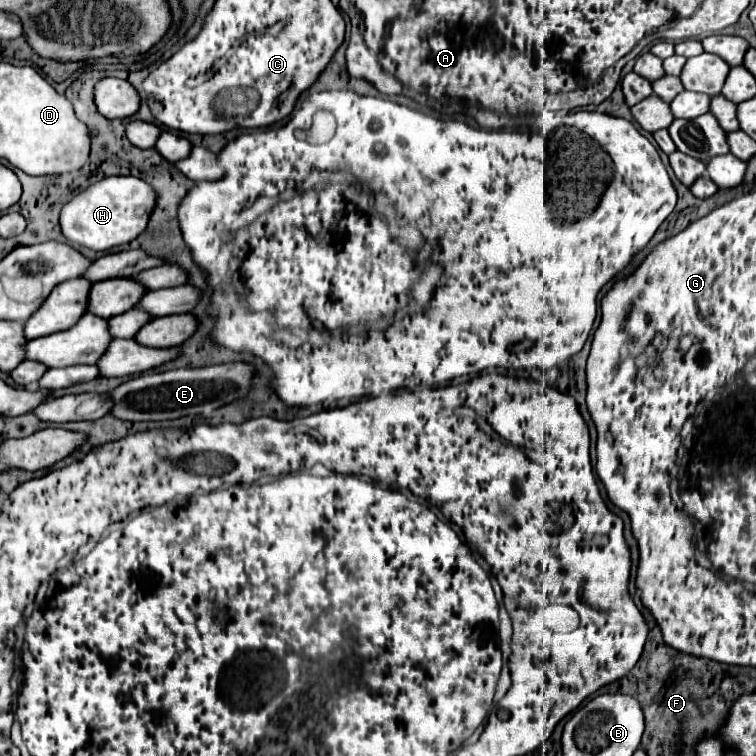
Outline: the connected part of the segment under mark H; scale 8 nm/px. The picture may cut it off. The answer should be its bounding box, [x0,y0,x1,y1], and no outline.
[61,177,157,251]

